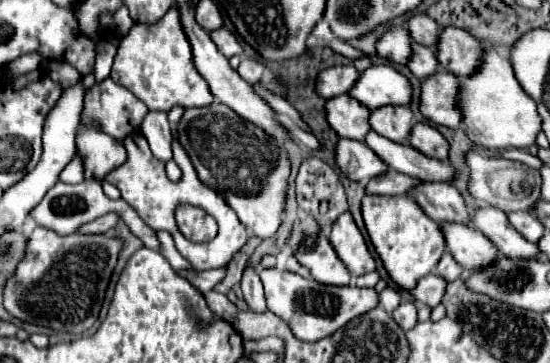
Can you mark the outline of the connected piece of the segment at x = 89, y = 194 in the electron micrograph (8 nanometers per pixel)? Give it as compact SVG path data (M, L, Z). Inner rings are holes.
M91 179L91 181L77 183L77 185L67 185L67 183L61 183L61 181L55 183L53 189L47 191L45 199L41 201L41 205L37 205L37 207L33 209L31 217L33 217L39 225L49 227L49 229L57 231L59 235L69 235L69 233L75 233L75 231L77 231L77 225L83 225L85 221L93 221L93 219L97 219L97 217L101 217L101 215L105 215L105 213L109 213L109 211L115 211L115 213L123 219L123 223L127 223L127 227L143 241L145 247L151 247L151 249L155 249L155 251L159 251L159 241L157 241L155 231L151 231L151 229L141 221L141 217L137 215L137 211L133 211L123 199L117 199L117 201L109 199L109 197L103 193L101 183L99 183L99 181L93 181L93 179Z

